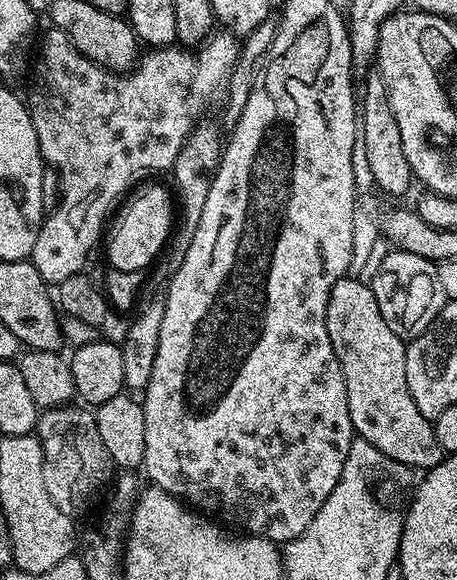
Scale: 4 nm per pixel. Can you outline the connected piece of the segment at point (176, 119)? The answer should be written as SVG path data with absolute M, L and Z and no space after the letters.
M48 28L45 34L43 31L30 70L32 87L26 93L26 101L34 120L40 154L45 163L54 164L62 191L55 210L41 224L38 240L34 240L30 255L32 267L44 282L58 284L81 273L92 249L95 246L97 249L110 215L117 209L121 199L133 189L132 181L147 170L171 171L174 160L178 160L178 152L182 152L182 144L186 144L190 132L201 121L200 114L210 109L215 102L225 101L228 81L240 59L241 43L237 35L222 33L213 33L198 52L180 44L149 49L148 55L145 58L143 55L131 70L117 72L107 70L78 52L66 32L55 28Z

